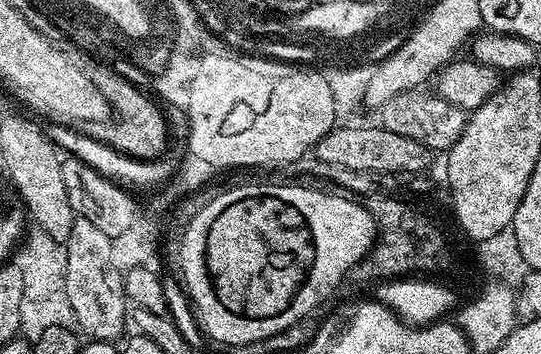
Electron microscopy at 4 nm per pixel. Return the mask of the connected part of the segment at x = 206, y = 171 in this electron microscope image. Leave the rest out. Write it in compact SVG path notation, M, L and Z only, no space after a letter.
M186 152L183 156L182 163L179 164L178 171L174 173L170 181L162 186L159 190L152 192L144 207L140 208L136 217L125 230L117 237L112 238L115 247L116 260L122 261L124 266L130 267L137 265L145 271L159 273L161 261L159 259L159 249L157 247L157 227L159 225L159 216L165 212L173 201L183 198L189 193L193 193L204 187L217 173L217 167L206 162L205 159L198 158L191 152Z

